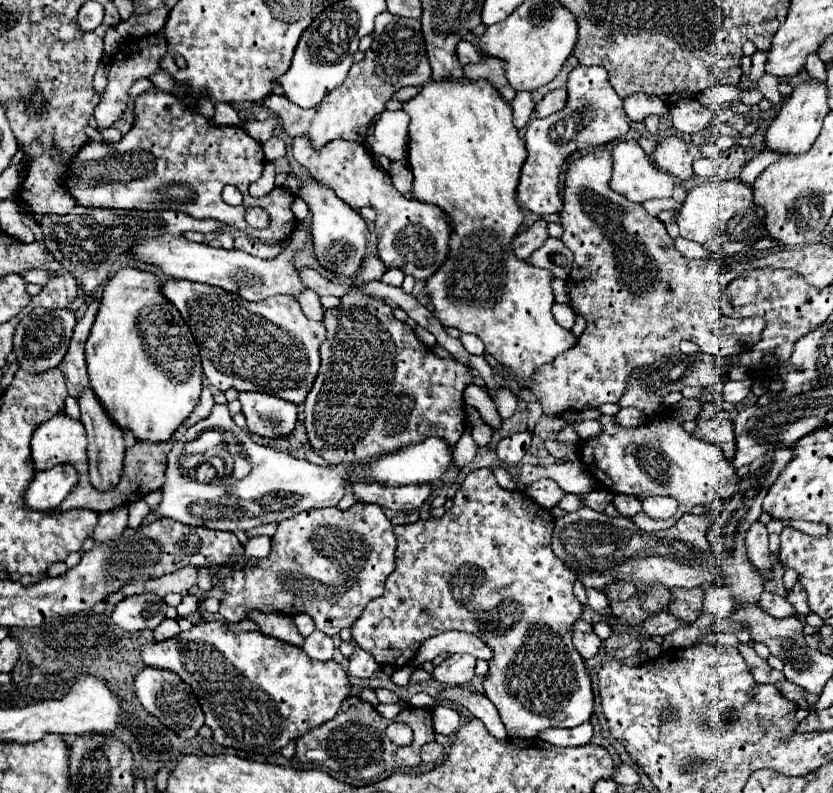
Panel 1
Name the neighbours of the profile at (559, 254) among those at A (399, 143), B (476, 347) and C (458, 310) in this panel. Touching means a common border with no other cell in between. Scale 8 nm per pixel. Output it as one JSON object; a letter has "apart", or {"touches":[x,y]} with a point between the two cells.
{"A":"apart","B":"apart","C":{"touches":[542,268]}}

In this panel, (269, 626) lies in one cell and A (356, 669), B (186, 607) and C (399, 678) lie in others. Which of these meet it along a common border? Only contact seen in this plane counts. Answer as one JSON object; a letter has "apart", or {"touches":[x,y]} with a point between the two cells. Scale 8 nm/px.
{"A":"apart","B":"apart","C":"apart"}

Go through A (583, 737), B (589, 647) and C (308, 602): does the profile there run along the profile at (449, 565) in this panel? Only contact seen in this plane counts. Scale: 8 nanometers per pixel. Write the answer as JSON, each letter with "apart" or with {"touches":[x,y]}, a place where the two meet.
{"A":{"touches":[562,728]},"B":{"touches":[572,640]},"C":{"touches":[386,578]}}

